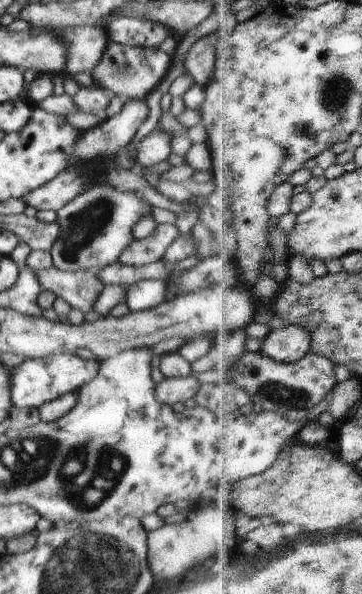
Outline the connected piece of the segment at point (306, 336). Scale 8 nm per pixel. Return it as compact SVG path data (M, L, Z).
M280 324L265 338L264 351L273 357L273 360L281 361L281 363L299 363L301 359L305 359L311 352L313 346L313 333L309 329L301 325L289 325Z

